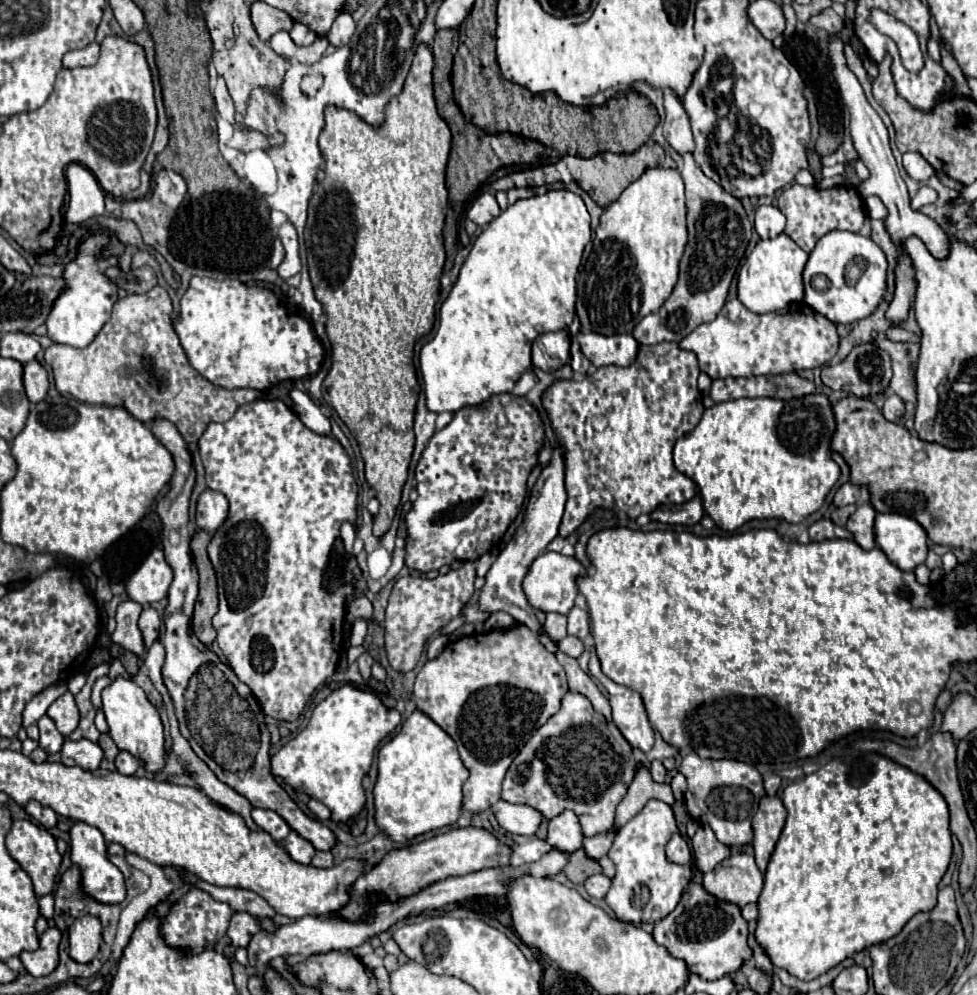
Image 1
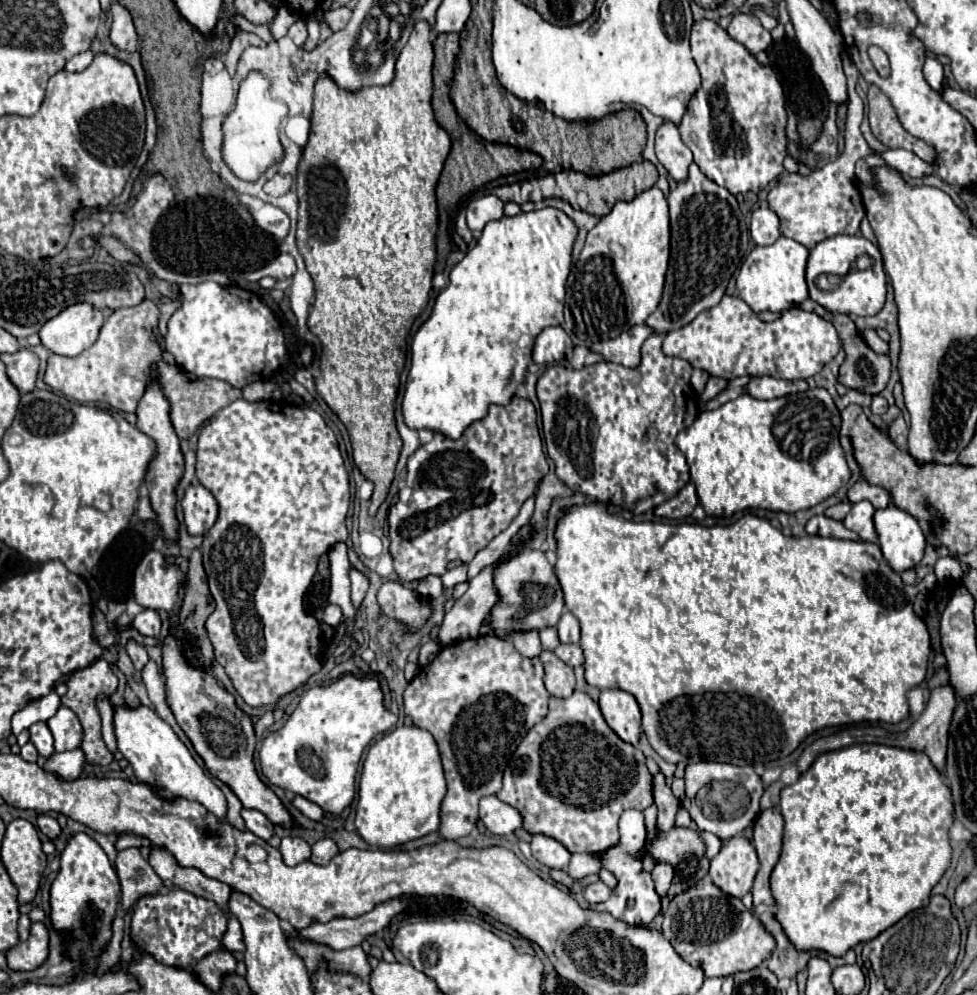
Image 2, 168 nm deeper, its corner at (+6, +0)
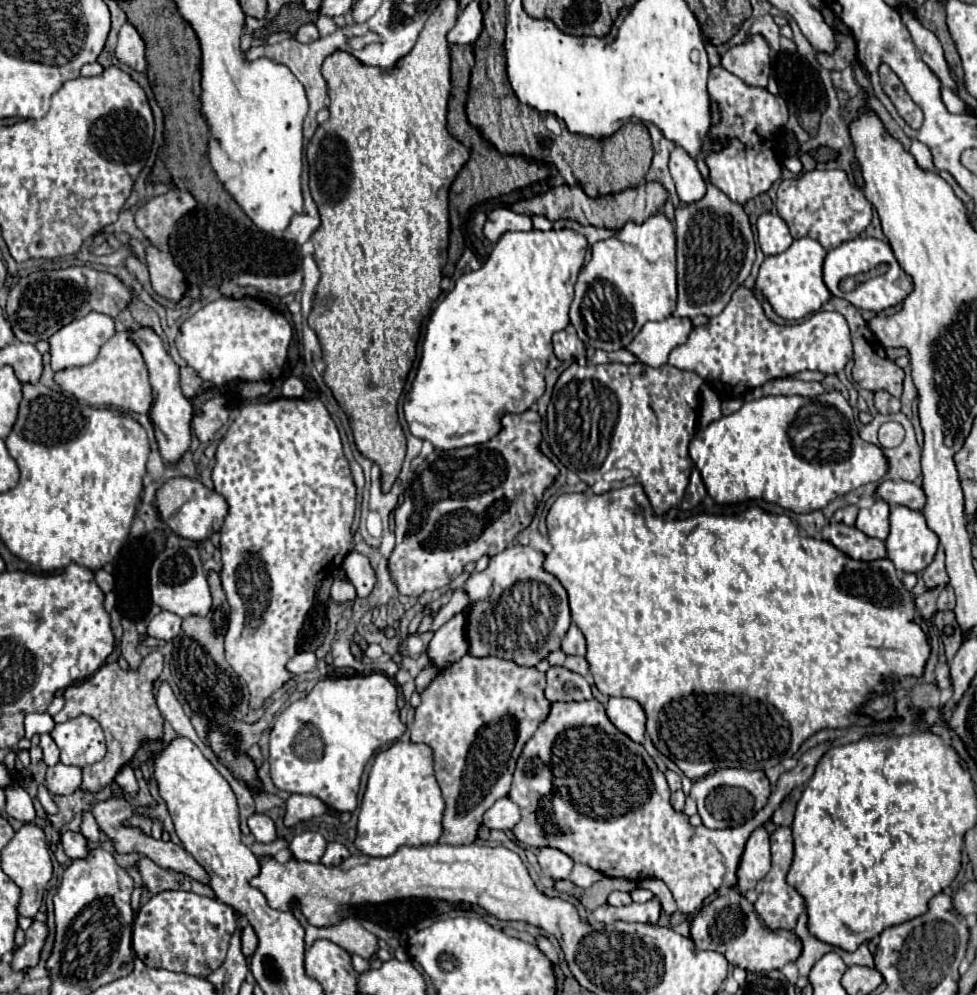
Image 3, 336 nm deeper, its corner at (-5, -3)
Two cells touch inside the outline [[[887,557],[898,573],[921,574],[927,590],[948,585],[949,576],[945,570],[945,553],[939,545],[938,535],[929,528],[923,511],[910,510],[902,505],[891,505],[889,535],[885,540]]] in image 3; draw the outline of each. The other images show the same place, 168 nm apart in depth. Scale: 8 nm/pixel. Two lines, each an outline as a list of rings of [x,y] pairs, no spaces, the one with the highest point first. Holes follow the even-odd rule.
[[[902,505],[890,506],[889,535],[885,543],[887,557],[900,574],[920,574],[934,561],[934,555],[940,547],[938,535],[927,525],[923,511],[910,510]]]
[[[938,547],[936,555],[934,555],[934,561],[924,568],[920,573],[922,580],[926,585],[927,590],[933,590],[938,586],[948,585],[949,576],[945,570],[945,553],[943,547]]]

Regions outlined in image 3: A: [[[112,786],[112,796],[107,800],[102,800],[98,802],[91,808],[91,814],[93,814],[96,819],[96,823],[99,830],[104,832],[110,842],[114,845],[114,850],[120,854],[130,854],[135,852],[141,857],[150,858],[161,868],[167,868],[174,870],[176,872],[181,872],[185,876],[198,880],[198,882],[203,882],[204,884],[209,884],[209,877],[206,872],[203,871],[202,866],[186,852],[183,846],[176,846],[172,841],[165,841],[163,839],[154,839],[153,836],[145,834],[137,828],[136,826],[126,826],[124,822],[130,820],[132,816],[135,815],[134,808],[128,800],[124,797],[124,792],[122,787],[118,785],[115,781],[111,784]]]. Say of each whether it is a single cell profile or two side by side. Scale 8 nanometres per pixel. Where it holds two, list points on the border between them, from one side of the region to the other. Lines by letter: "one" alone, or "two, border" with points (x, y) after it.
A: one

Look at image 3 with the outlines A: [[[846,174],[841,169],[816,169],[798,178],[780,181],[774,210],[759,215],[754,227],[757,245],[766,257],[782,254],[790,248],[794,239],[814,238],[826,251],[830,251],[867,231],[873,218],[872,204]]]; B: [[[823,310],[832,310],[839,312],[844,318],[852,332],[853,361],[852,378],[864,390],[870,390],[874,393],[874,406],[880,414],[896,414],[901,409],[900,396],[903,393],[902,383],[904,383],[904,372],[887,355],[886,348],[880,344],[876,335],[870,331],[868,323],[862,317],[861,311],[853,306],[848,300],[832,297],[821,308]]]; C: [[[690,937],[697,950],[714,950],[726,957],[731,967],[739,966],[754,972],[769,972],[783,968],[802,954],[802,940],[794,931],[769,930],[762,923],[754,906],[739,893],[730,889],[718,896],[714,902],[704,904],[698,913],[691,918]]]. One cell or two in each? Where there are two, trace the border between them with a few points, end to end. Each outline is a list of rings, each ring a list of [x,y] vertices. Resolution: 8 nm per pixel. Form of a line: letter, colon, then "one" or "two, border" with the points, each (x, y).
A: two, border (774, 209), (787, 225), (789, 233), (795, 238)
B: two, border (873, 392), (878, 389), (885, 389), (899, 399)
C: one

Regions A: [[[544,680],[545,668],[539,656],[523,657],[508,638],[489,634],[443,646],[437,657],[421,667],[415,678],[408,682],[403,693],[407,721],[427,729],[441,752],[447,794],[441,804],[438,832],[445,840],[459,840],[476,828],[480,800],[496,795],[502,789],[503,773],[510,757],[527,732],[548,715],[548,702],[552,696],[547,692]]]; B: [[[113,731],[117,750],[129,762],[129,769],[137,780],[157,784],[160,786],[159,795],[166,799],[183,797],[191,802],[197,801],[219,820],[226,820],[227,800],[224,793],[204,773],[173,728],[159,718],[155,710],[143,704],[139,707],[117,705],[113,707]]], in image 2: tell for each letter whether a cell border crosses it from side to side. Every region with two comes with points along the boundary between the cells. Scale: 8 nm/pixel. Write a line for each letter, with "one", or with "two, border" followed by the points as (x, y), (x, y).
A: one
B: one

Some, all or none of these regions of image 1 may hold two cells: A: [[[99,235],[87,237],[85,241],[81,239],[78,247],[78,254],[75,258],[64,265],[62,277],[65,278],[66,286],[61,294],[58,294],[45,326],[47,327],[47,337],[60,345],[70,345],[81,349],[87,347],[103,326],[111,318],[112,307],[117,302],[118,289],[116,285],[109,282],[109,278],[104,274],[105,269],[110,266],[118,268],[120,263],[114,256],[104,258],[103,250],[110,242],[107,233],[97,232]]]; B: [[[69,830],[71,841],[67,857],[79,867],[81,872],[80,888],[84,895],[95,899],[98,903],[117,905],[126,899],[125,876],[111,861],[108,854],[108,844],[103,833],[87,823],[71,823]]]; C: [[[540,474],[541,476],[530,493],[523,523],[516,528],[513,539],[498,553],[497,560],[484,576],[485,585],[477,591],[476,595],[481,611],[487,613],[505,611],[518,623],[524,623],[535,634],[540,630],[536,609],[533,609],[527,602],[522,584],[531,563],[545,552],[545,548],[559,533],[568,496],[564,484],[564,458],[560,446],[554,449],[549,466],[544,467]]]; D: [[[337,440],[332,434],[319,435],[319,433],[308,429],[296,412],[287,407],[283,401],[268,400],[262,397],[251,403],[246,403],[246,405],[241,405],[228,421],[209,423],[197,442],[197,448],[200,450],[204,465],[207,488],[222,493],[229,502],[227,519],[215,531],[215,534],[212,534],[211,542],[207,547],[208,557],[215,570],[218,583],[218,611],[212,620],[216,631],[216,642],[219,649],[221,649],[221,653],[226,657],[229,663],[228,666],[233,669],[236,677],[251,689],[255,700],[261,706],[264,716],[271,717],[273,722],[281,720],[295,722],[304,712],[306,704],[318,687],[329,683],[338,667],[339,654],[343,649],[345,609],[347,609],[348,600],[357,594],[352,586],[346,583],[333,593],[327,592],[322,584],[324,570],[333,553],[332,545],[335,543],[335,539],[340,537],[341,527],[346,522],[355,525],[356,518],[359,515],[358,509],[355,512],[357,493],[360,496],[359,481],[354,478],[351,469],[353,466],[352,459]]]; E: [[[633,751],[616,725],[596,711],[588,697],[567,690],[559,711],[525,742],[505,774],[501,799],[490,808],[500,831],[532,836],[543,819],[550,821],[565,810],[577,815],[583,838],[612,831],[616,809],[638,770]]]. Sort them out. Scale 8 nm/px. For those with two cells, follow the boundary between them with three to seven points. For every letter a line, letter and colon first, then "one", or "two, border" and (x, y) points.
A: one
B: one
C: one
D: one
E: two, border (501, 799), (513, 803), (528, 804), (544, 818)

